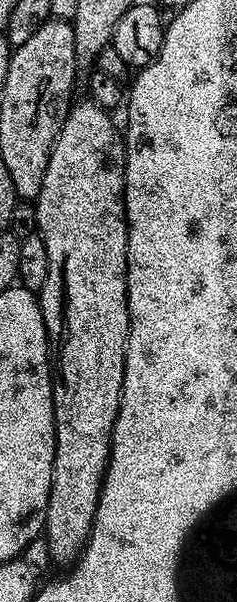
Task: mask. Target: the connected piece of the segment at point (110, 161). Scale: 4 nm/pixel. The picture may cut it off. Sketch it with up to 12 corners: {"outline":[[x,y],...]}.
{"outline":[[77,102],[34,201],[56,448],[43,534],[98,509],[128,348],[125,136]]}

